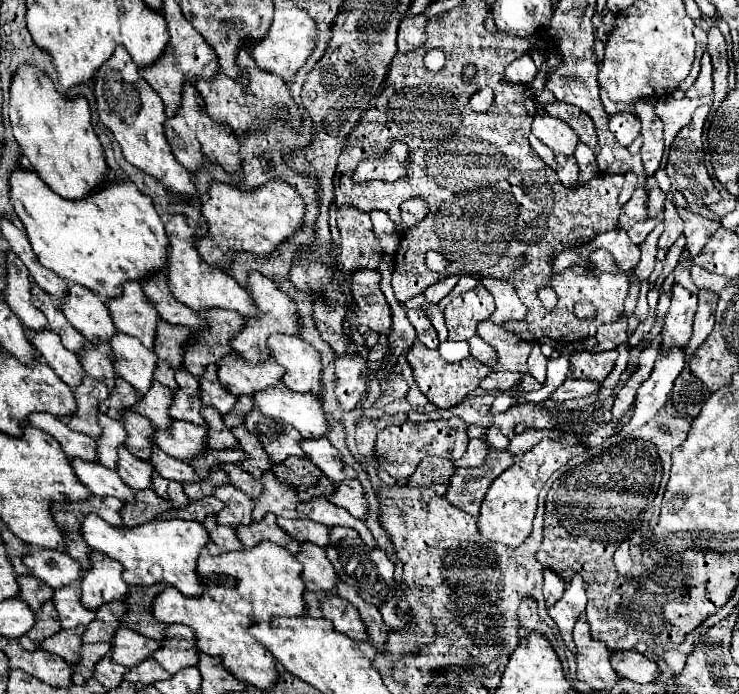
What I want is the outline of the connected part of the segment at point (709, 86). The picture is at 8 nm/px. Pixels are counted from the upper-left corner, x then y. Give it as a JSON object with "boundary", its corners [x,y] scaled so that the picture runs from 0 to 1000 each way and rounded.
{"boundary":[[[951,76],[951,85],[949,85],[949,105],[943,111],[943,117],[938,120],[938,125],[932,127],[932,131],[927,134],[932,143],[943,143],[945,140],[954,140],[954,137],[962,137],[965,134],[965,114],[962,114],[962,85],[957,76]]]}

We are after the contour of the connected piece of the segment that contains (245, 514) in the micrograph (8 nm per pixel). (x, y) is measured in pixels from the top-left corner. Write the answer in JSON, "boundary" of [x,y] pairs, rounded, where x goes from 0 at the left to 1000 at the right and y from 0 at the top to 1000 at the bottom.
{"boundary":[[[294,699],[288,705],[288,713],[304,725],[299,739],[291,742],[294,754],[321,759],[321,756],[337,756],[342,751],[340,719],[332,710],[326,710],[323,705],[318,705],[315,699]]]}

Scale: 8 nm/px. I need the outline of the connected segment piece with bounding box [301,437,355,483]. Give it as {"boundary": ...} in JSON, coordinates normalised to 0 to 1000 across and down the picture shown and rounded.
{"boundary":[[[429,633],[429,635],[407,635],[407,647],[413,647],[413,656],[418,664],[424,664],[424,670],[429,670],[448,693],[459,696],[464,690],[472,690],[472,687],[480,687],[480,679],[475,673],[470,673],[456,647],[440,633]]]}

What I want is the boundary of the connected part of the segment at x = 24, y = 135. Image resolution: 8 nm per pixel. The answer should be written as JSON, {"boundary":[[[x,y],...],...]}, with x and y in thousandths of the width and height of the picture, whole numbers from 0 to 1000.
{"boundary":[[[28,91],[15,114],[12,128],[12,171],[18,183],[18,195],[28,212],[28,223],[37,226],[50,252],[83,284],[88,287],[112,287],[126,272],[131,272],[145,255],[145,235],[139,223],[139,212],[126,192],[123,163],[115,140],[88,140],[74,128],[74,120],[58,99],[45,99],[39,91]]]}

